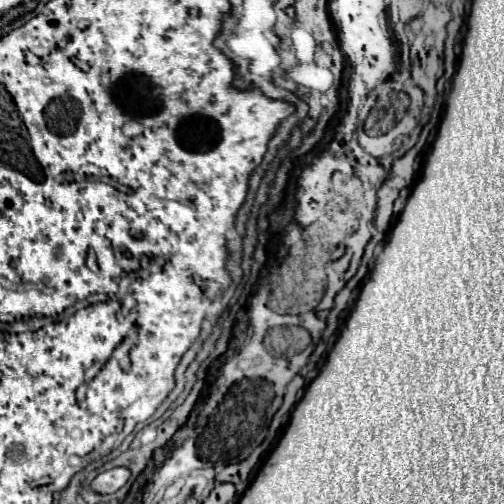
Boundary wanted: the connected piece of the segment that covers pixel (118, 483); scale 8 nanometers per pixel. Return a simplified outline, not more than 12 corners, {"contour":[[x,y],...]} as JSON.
{"contour":[[112,468],[92,480],[98,494],[114,494],[130,478],[128,468]]}

